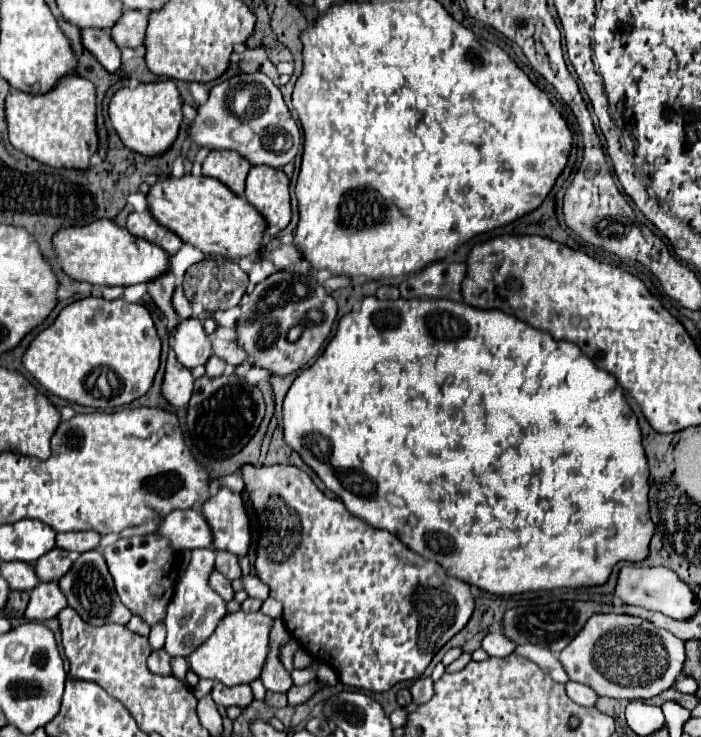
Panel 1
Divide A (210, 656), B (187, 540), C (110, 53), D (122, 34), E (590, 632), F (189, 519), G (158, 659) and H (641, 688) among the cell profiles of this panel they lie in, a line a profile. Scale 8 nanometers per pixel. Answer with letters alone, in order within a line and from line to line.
A
B F
C
D
E H
G

